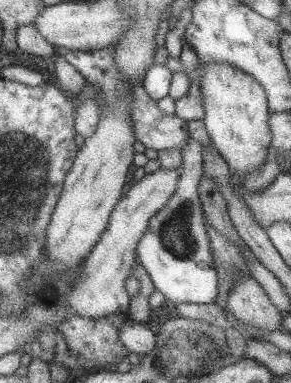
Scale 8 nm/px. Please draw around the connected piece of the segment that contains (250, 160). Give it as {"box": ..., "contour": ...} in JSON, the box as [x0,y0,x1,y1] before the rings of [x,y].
{"box":[198,64,272,181],"contour":[[[211,64],[199,67],[199,70],[203,72],[200,82],[198,82],[201,88],[204,110],[201,121],[212,146],[224,158],[232,176],[238,181],[240,177],[266,162],[264,157],[266,157],[268,145],[272,144],[267,123],[270,112],[264,89],[251,76],[227,64]]]}

